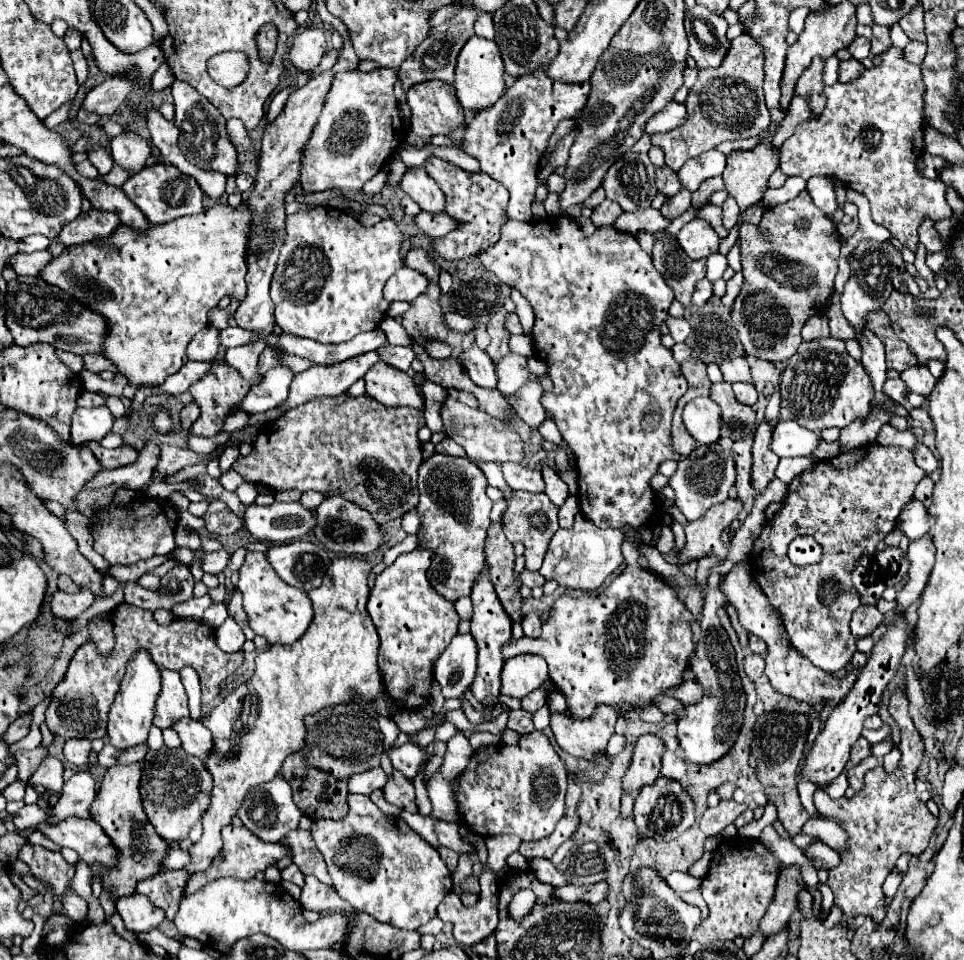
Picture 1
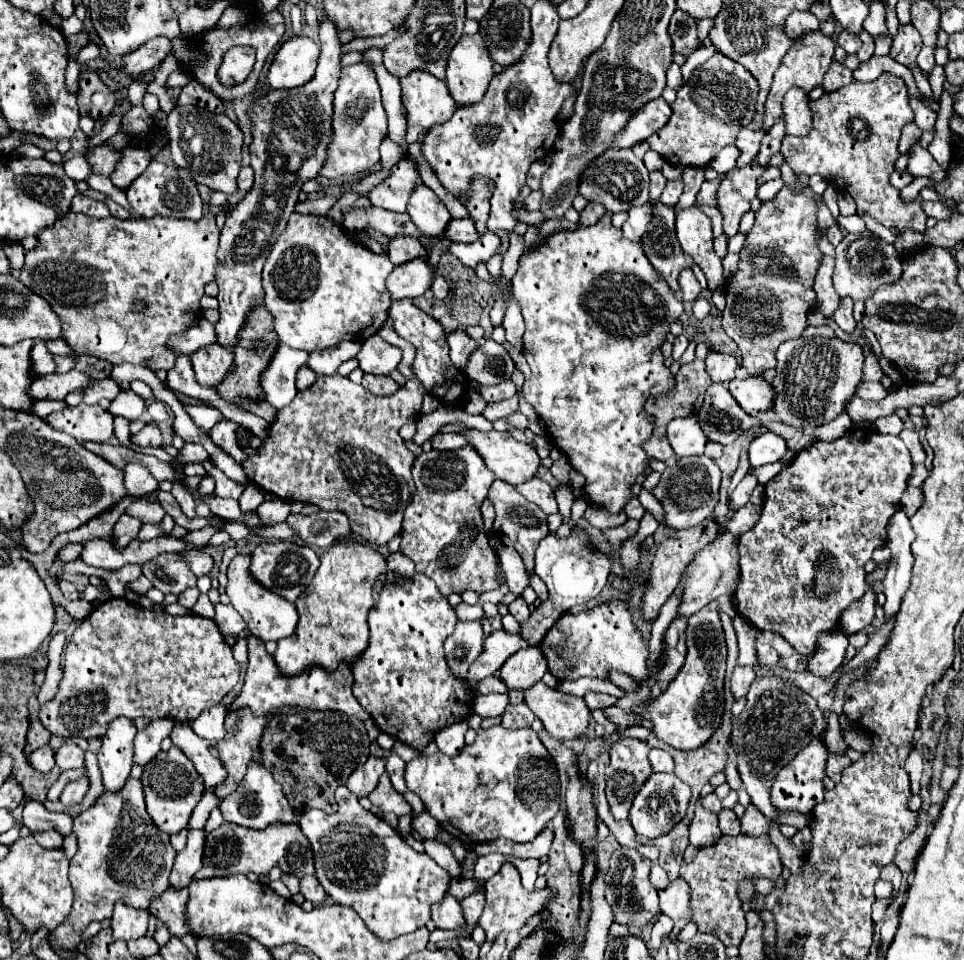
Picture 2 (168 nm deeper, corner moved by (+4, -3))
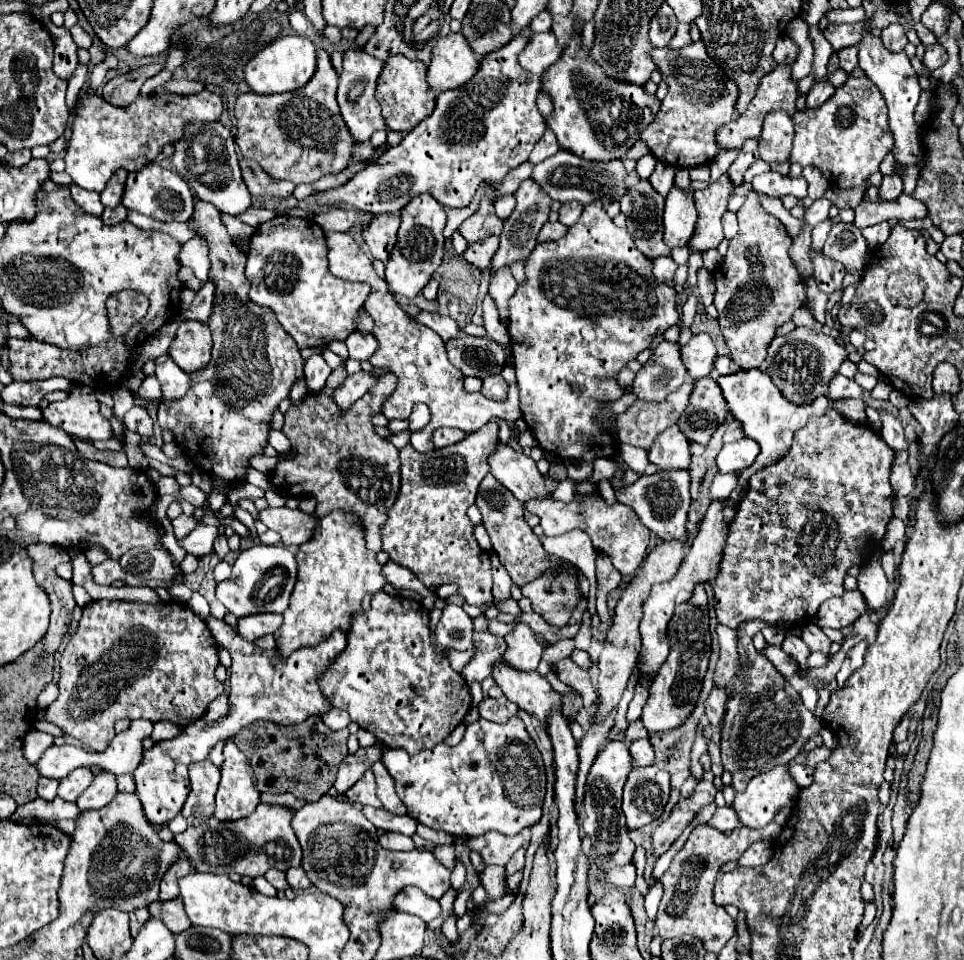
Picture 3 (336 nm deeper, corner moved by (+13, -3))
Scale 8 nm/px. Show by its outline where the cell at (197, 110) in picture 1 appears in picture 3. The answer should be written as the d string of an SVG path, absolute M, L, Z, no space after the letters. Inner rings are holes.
M192 123L192 127L188 127L188 135L180 143L174 143L174 147L176 153L172 163L178 175L196 191L198 199L214 203L222 213L232 217L242 215L250 207L252 197L240 175L230 129L226 129L222 123Z

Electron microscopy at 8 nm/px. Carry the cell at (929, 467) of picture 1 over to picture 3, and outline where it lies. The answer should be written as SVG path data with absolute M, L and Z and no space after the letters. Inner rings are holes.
M880 409L878 411L880 421L882 421L882 429L880 429L880 437L888 443L888 447L892 447L894 451L902 451L906 449L906 439L904 439L904 427L898 421L898 417L894 417L890 411Z

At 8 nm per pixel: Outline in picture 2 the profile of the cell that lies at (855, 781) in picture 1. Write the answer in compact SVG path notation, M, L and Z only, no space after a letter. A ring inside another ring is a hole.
M831 755L829 757L829 763L827 763L827 777L835 783L841 781L841 775L843 775L843 769L847 769L853 761L847 757L847 755Z

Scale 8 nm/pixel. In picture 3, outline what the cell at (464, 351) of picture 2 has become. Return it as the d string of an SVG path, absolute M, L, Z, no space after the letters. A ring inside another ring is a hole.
M422 311L422 313L418 313L418 315L412 317L412 319L418 321L418 323L428 325L430 329L434 329L444 341L446 341L446 339L452 339L452 335L458 335L458 333L460 333L460 329L458 329L458 325L456 325L454 319L442 317L442 315L438 315L438 313Z

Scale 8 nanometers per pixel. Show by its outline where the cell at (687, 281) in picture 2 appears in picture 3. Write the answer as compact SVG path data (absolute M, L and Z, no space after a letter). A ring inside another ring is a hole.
M656 257L656 259L652 259L652 273L662 283L668 279L674 279L676 263L672 261L672 257Z

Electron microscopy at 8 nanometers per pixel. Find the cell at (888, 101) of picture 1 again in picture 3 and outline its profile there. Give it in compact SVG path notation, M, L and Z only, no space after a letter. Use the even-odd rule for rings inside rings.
M854 69L848 75L846 83L842 87L836 87L832 99L828 99L818 109L808 107L802 113L796 111L794 133L794 147L788 161L796 161L802 167L816 167L828 181L834 181L844 189L862 185L868 175L878 171L882 159L894 147L884 97L860 69Z

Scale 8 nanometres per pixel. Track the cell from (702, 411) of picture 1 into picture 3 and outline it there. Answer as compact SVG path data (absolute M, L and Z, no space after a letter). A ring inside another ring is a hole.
M672 425L660 437L656 437L654 445L648 451L650 463L658 465L658 471L678 471L690 467L690 445L680 429Z

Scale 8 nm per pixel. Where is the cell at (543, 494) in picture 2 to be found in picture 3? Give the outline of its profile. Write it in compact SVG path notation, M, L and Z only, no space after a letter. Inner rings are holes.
M580 495L580 499L572 499L570 503L564 501L552 501L552 499L530 499L524 505L530 513L536 513L540 517L540 525L544 529L544 535L562 535L570 529L582 529L590 535L592 545L596 553L604 553L610 557L612 565L624 575L632 575L644 561L646 557L646 547L648 547L648 537L650 531L644 527L638 519L638 515L632 511L632 507L614 503L608 505L602 495Z

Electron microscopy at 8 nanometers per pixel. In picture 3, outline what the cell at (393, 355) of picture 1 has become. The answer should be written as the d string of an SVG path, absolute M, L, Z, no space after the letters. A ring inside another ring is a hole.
M352 331L352 333L346 337L346 345L348 345L350 359L366 361L368 355L372 355L372 351L376 351L376 337L374 337L372 333Z

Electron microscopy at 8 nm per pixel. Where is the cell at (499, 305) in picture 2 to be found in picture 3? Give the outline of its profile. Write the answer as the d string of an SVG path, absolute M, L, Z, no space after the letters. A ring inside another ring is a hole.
M490 235L482 243L480 241L468 243L468 247L464 251L464 259L474 263L480 269L486 269L486 267L490 267L490 259L494 257L496 249L498 249L498 237Z

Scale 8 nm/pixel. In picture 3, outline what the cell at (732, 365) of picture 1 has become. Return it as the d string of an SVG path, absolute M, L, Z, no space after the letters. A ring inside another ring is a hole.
M706 333L692 335L692 339L680 347L680 357L682 363L688 369L688 375L692 379L700 379L710 375L712 371L712 361L716 359L716 347Z

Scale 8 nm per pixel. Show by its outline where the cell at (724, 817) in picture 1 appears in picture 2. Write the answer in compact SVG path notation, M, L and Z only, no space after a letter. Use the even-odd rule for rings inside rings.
M711 793L711 795L707 795L707 797L703 799L703 807L705 807L709 813L713 813L713 815L719 815L719 813L723 811L721 801L719 801L719 797L717 797L715 793Z

